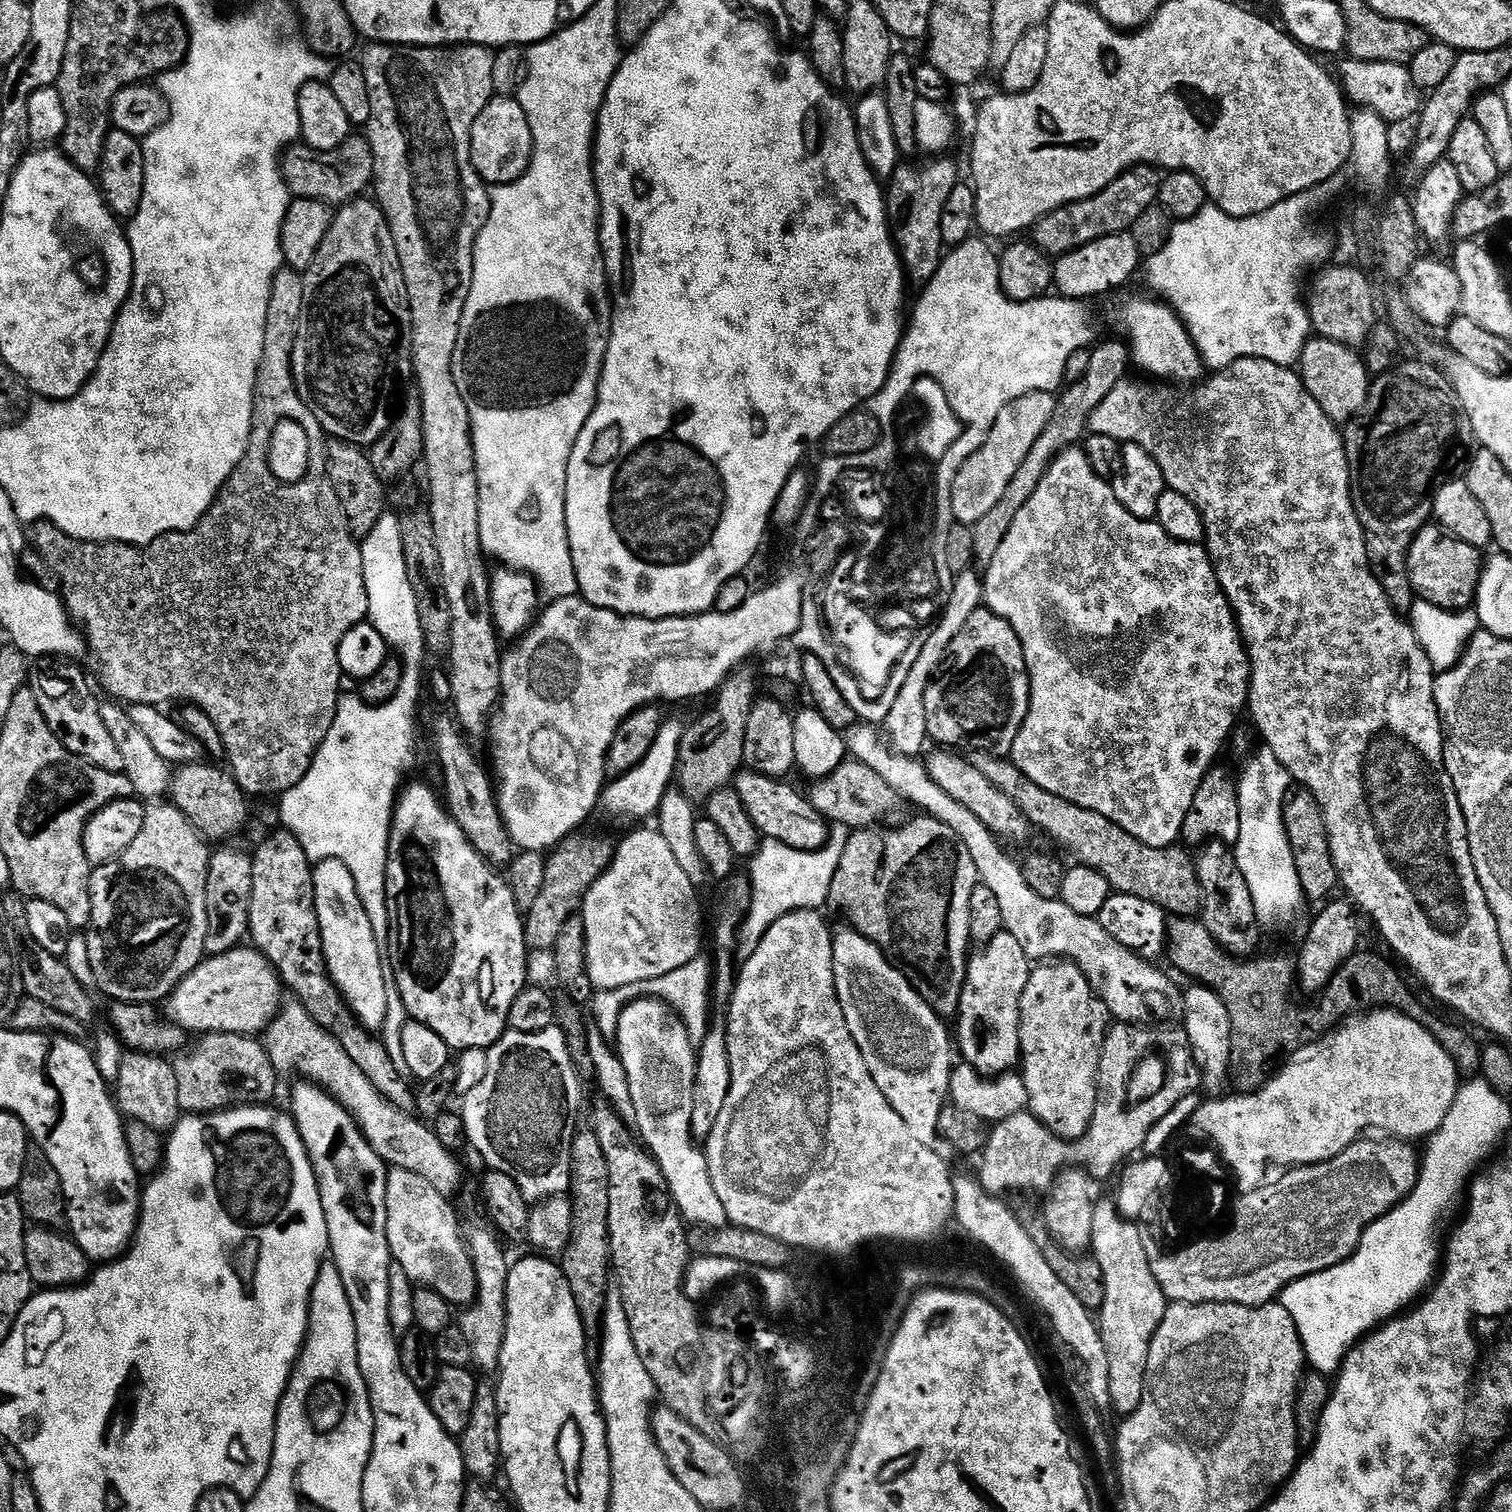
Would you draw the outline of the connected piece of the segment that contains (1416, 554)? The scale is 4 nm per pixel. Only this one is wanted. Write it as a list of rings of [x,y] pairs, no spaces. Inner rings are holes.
[[[1425,526],[1412,538],[1408,548],[1408,580],[1412,591],[1421,601],[1432,603],[1436,607],[1446,608],[1449,612],[1463,612],[1471,609],[1476,603],[1476,591],[1480,585],[1482,571],[1481,549],[1445,534],[1439,527]]]

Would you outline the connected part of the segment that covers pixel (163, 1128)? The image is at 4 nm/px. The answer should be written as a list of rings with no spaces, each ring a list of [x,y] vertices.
[[[129,1051],[123,1057],[121,1072],[114,1083],[114,1096],[128,1120],[146,1122],[146,1126],[154,1126],[161,1134],[175,1128],[182,1115],[175,1067],[165,1057],[153,1056],[150,1052]]]

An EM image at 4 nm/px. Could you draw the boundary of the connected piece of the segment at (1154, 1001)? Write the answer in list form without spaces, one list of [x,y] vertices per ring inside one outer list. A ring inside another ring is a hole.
[[[860,726],[851,733],[850,739],[847,741],[846,748],[851,757],[854,757],[860,763],[870,766],[876,774],[881,774],[886,779],[888,785],[891,786],[903,799],[908,799],[920,806],[920,810],[927,815],[935,817],[936,820],[942,822],[946,826],[950,826],[953,835],[957,837],[959,843],[968,850],[968,854],[976,866],[979,878],[983,885],[986,885],[1000,903],[1000,910],[1003,918],[1003,929],[1014,935],[1019,944],[1022,946],[1022,952],[1026,954],[1029,961],[1046,962],[1049,960],[1062,959],[1073,962],[1086,973],[1090,978],[1096,978],[1100,974],[1100,984],[1098,980],[1098,990],[1100,997],[1109,1010],[1109,1015],[1117,1022],[1123,1024],[1135,1024],[1145,1026],[1158,1026],[1166,1024],[1168,1020],[1179,1015],[1180,1009],[1183,1009],[1183,991],[1178,988],[1171,978],[1164,974],[1155,963],[1145,960],[1139,956],[1136,951],[1128,949],[1122,943],[1113,938],[1099,922],[1097,917],[1090,917],[1075,913],[1064,900],[1059,899],[1043,899],[1038,896],[1025,880],[1022,867],[1018,862],[1014,862],[1001,847],[1003,845],[999,839],[991,833],[973,811],[970,811],[947,794],[929,774],[927,767],[915,757],[897,754],[886,742],[879,736],[877,729],[872,726]]]

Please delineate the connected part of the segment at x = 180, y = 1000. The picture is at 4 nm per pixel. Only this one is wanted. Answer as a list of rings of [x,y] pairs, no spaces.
[[[237,946],[221,956],[201,959],[196,969],[172,992],[171,1019],[187,1033],[260,1034],[279,1014],[286,988],[279,971],[255,946]]]

